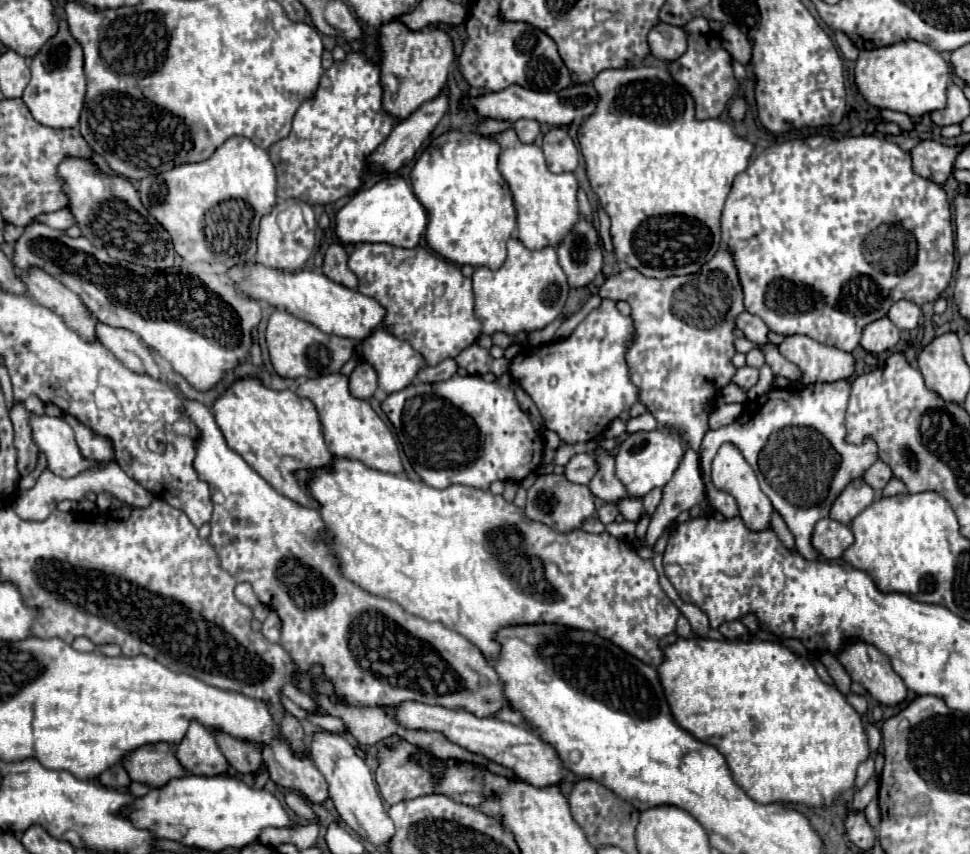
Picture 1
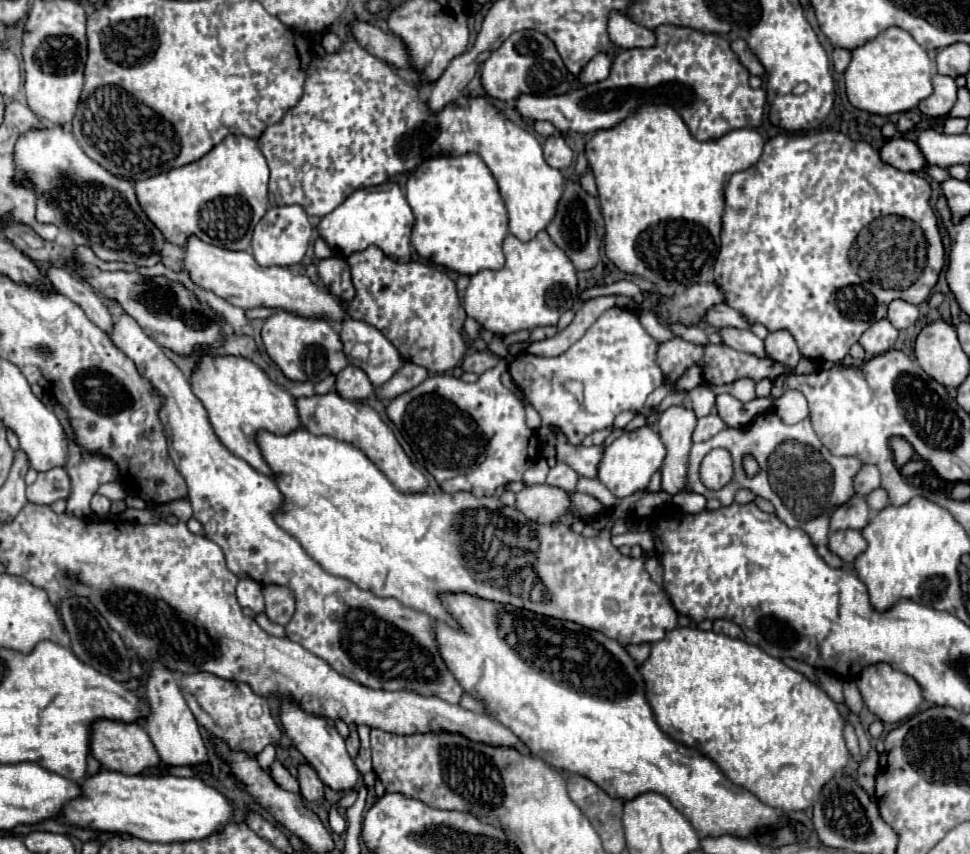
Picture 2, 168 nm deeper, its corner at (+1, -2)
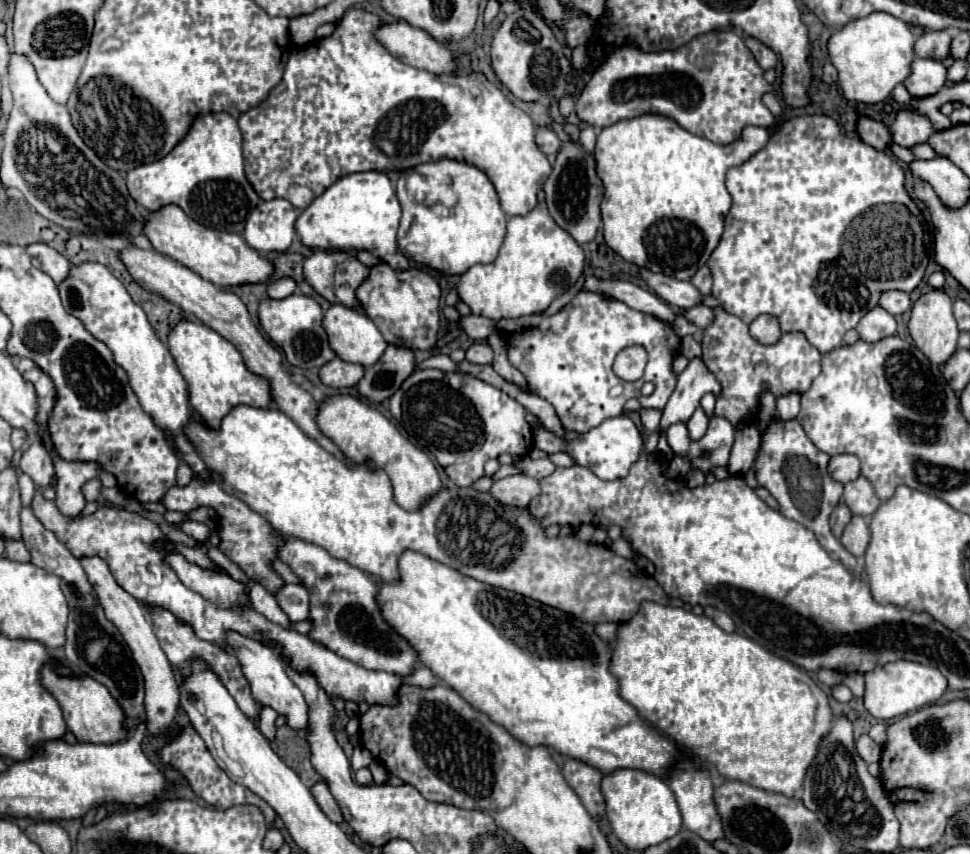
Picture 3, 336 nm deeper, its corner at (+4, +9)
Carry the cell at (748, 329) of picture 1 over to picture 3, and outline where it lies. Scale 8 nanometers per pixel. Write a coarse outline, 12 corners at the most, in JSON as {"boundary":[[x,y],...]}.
{"boundary":[[642,270],[642,278],[662,300],[682,310],[706,298],[666,274]]}

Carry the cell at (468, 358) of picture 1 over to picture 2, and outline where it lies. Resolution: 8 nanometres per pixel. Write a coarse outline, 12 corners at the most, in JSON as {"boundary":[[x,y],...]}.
{"boundary":[[471,351],[463,371],[481,375],[499,363],[489,351]]}

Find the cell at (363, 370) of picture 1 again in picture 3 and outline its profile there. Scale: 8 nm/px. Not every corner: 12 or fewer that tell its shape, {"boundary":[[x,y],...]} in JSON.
{"boundary":[[340,358],[324,364],[320,380],[332,388],[356,386],[364,366]]}

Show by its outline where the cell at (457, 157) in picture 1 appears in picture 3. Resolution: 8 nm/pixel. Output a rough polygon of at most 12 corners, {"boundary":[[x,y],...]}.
{"boundary":[[474,164],[408,168],[398,248],[444,274],[496,260],[506,214]]}

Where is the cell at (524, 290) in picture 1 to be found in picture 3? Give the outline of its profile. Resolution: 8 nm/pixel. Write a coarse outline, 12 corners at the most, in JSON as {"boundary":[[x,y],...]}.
{"boundary":[[544,192],[508,218],[498,258],[460,276],[472,314],[542,314],[576,286],[582,248]]}

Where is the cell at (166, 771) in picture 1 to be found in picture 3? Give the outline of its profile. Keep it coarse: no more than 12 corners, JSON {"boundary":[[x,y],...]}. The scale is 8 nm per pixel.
{"boundary":[[84,674],[42,684],[60,702],[78,742],[116,744],[128,736],[124,710]]}

